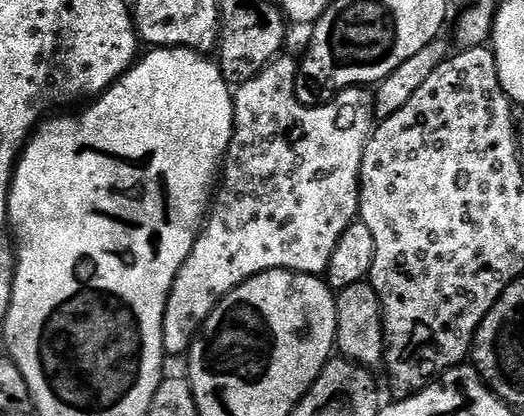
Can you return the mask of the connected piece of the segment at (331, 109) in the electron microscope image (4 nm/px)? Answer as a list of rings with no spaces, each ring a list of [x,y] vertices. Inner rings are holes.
[[[281,54],[234,93],[233,141],[225,155],[223,179],[201,235],[167,298],[163,342],[170,357],[184,357],[211,310],[227,293],[253,276],[264,272],[302,272],[324,277],[339,238],[358,219],[361,163],[375,127],[374,93],[365,86],[342,88],[333,101],[316,106],[301,104],[297,97],[298,75],[298,61]]]

